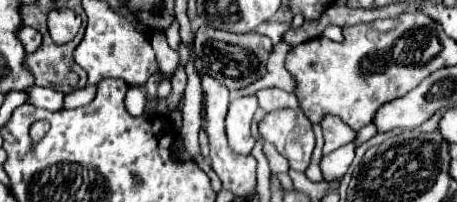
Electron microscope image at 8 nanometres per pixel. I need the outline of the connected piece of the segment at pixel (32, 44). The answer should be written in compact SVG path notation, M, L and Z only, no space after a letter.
M21 25L19 31L17 31L17 39L21 41L21 45L25 47L27 53L33 53L41 45L41 33L37 29L33 29L33 27Z

